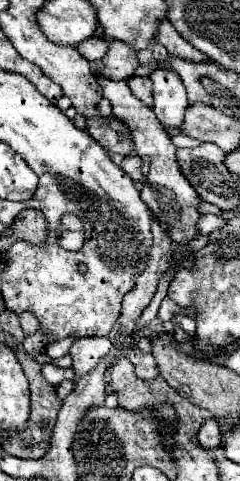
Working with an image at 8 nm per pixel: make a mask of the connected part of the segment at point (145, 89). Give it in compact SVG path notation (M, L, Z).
M132 76L132 78L128 78L128 86L136 98L140 98L146 106L152 106L152 82L150 82L150 78Z

